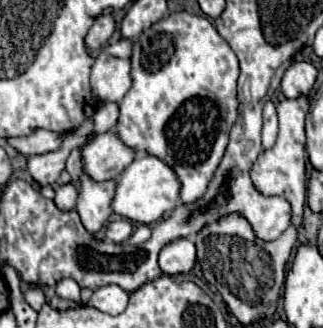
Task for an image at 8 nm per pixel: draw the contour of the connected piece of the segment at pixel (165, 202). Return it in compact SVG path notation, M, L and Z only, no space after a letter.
M139 154L117 178L117 188L115 188L111 208L115 214L129 218L131 222L153 224L165 212L173 210L177 206L177 200L179 200L179 180L177 180L175 172L159 158Z

